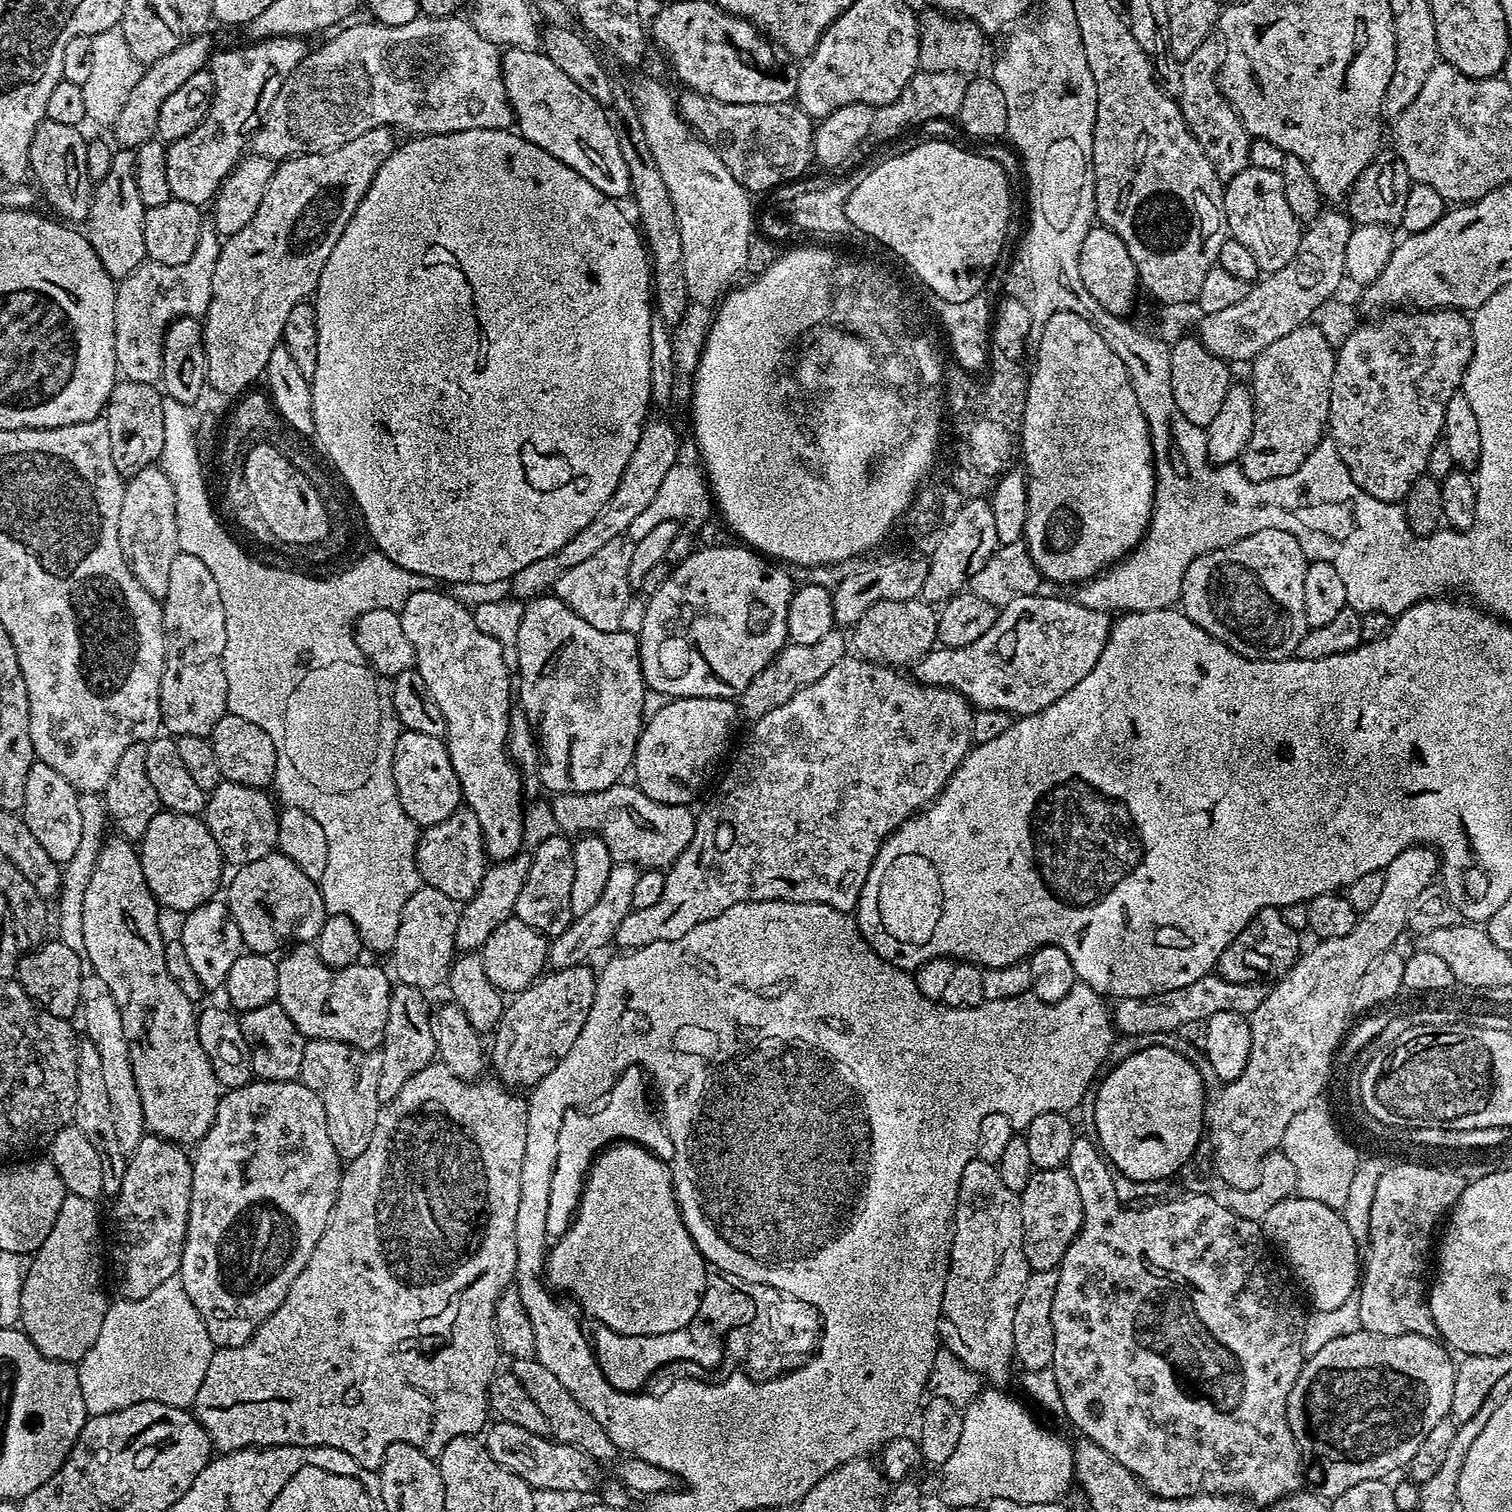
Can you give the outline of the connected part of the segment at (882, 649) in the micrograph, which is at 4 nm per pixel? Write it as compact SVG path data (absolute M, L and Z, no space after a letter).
M920 598L907 600L906 602L878 602L874 606L870 606L870 610L866 610L866 614L862 614L862 618L858 618L856 624L851 625L851 647L852 644L856 647L853 648L855 655L866 660L875 660L878 664L889 666L904 666L900 664L908 664L908 666L915 665L916 661L921 660L927 652L932 651L934 645L937 643L937 615L937 609Z

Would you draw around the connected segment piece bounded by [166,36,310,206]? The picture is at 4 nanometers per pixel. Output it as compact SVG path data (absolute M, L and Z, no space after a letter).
M267 36L264 40L252 40L247 43L240 44L237 48L224 48L221 52L219 49L211 57L210 71L216 89L206 118L202 118L200 125L190 130L186 138L178 138L167 145L166 179L174 200L204 206L215 197L220 183L232 173L232 169L245 155L246 145L251 141L252 134L259 130L264 115L270 110L270 102L274 102L278 90L282 90L282 82L290 78L298 62L302 62L302 58L310 51L309 45L304 45L305 41L299 36Z

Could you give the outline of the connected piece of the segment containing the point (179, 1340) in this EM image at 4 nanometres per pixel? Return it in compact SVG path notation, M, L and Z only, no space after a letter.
M178 1276L166 1278L166 1282L162 1282L162 1286L158 1286L150 1294L146 1294L146 1298L138 1298L137 1300L120 1298L117 1301L117 1304L116 1301L109 1303L106 1318L102 1318L102 1330L98 1330L98 1338L94 1338L94 1346L90 1346L90 1350L78 1362L76 1370L78 1386L82 1386L82 1402L86 1402L88 1415L110 1414L114 1410L122 1410L126 1406L134 1406L138 1402L146 1402L147 1400L162 1402L166 1406L174 1406L175 1408L191 1409L194 1398L198 1394L198 1386L202 1386L202 1378L206 1378L206 1366L210 1366L214 1345L211 1342L210 1334L207 1333L203 1318L195 1309L194 1303L190 1302L190 1298L186 1296Z

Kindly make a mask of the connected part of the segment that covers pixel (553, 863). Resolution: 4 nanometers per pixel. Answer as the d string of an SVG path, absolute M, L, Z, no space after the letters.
M562 834L544 839L531 853L529 873L516 899L515 919L526 922L545 938L562 934L574 921L570 910L570 890L574 886L573 843Z

